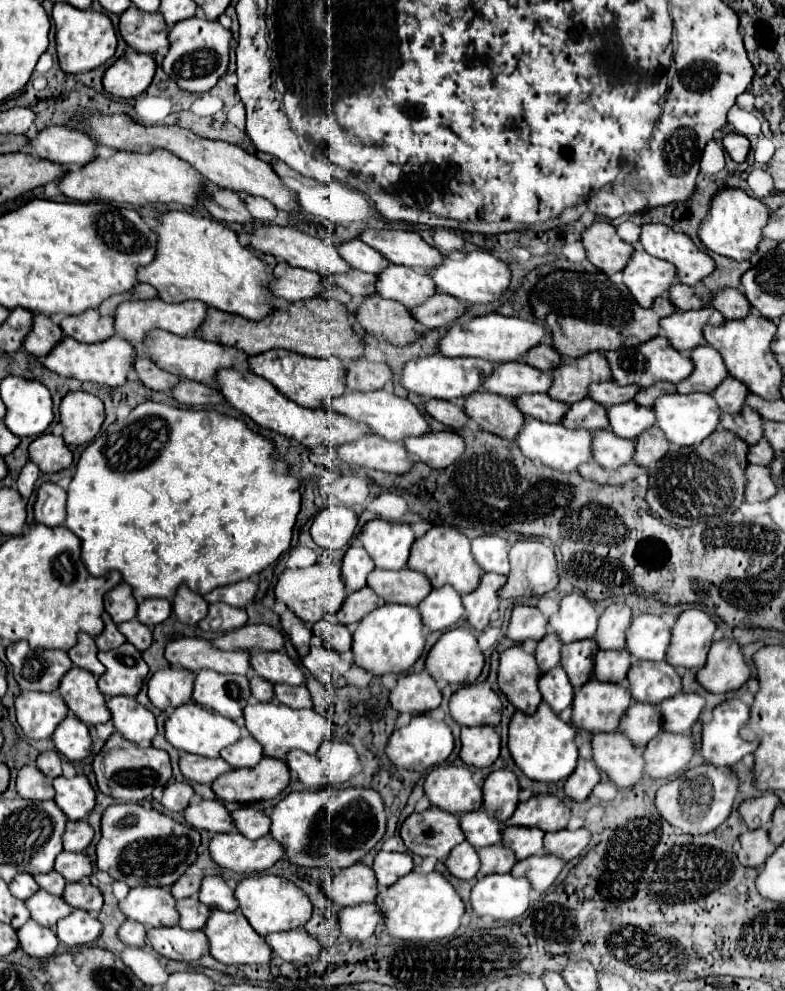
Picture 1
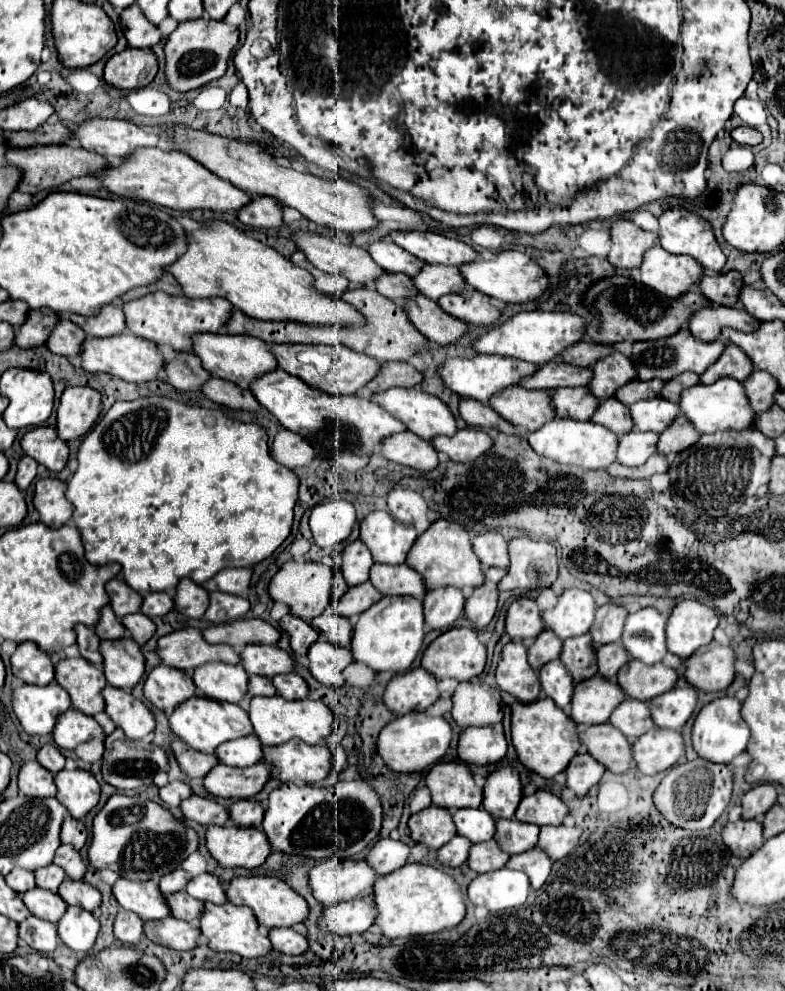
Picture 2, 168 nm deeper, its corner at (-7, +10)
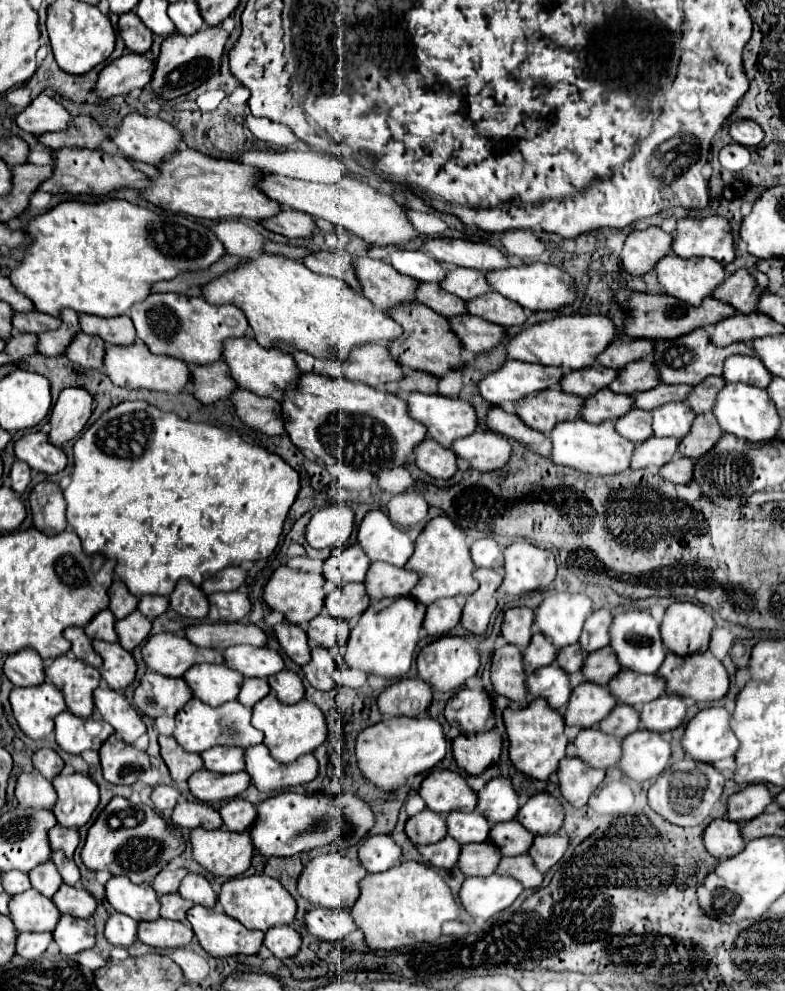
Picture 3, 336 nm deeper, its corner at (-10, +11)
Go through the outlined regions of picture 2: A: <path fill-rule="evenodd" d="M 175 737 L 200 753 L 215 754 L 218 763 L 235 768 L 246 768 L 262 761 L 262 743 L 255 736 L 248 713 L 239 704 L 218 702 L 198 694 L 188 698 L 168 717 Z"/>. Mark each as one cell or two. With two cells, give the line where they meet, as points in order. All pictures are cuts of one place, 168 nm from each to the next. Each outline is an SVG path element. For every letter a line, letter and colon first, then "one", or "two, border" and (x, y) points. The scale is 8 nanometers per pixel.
A: two, border (254, 735), (250, 734), (223, 741), (214, 752)

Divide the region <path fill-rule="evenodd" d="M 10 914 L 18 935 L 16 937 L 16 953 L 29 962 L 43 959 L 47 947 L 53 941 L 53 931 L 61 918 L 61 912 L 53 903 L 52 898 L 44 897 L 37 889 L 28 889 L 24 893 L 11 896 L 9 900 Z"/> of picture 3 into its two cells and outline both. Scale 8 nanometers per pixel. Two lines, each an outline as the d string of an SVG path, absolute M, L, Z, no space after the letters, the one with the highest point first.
M34 888L11 896L9 910L17 932L53 932L61 918L52 898L44 897Z
M18 932L16 937L16 953L29 962L43 959L47 947L53 941L53 933L44 932Z

